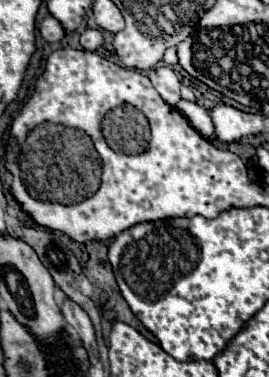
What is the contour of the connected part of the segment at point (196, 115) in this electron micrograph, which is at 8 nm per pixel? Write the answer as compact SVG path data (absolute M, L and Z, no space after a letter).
M181 99L175 109L191 123L191 127L205 139L209 141L215 141L217 135L215 135L215 125L213 125L213 119L211 119L211 113L207 107L195 103L195 101L185 101Z

